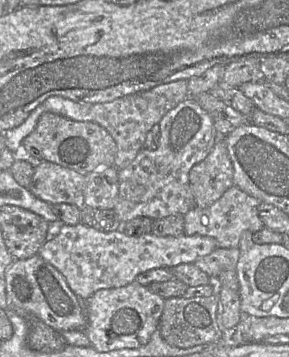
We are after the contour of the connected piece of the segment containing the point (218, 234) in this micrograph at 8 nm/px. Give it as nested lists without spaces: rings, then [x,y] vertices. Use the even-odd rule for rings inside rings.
[[[232,185],[220,199],[209,207],[195,207],[185,214],[184,234],[212,237],[217,241],[218,248],[239,248],[240,238],[244,231],[250,231],[254,234],[264,228],[258,213],[260,203],[258,199]]]

